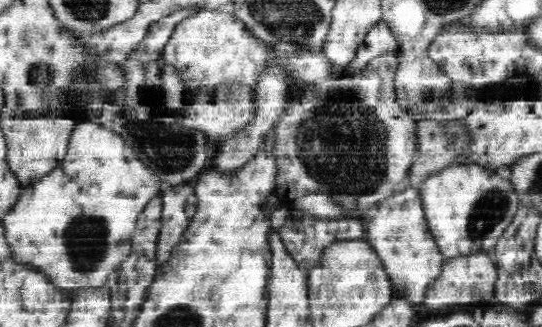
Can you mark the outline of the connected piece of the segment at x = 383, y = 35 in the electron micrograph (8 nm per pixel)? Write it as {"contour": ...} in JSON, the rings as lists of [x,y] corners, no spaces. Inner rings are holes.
{"contour":[[[381,19],[369,28],[367,35],[357,48],[355,57],[343,67],[342,75],[352,76],[358,74],[375,57],[394,50],[397,51],[395,36],[391,33],[387,23]]]}

